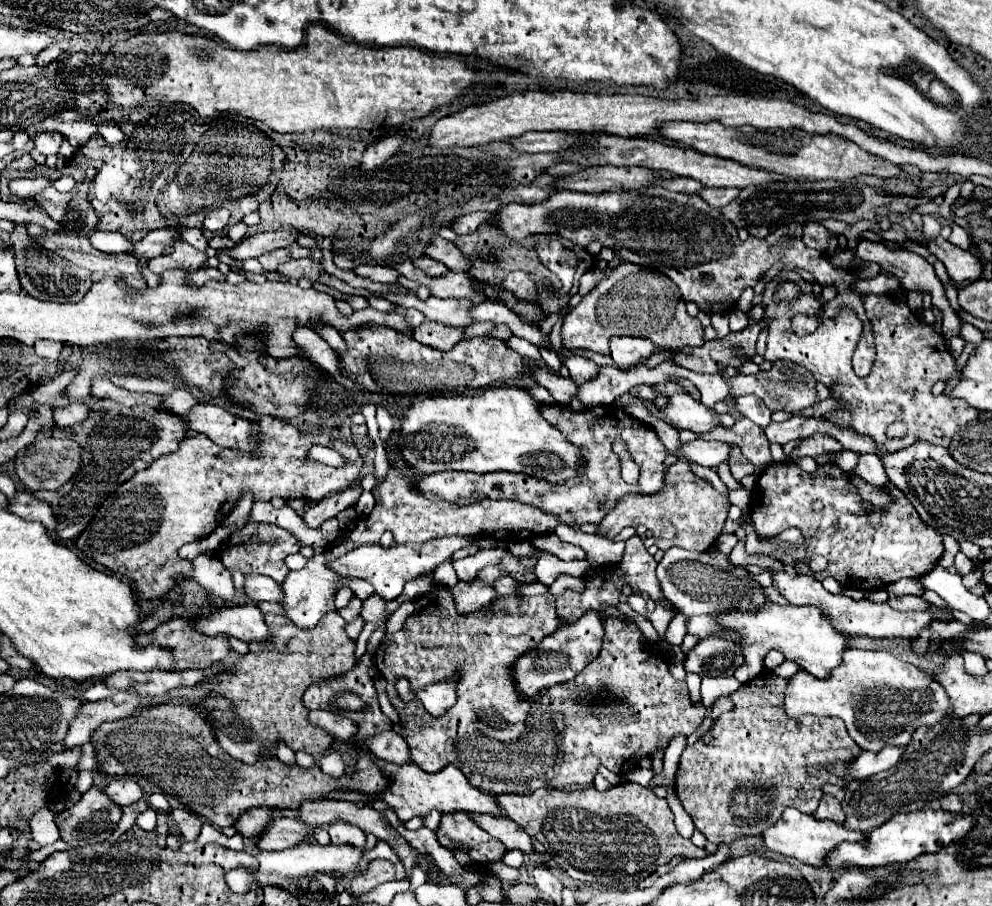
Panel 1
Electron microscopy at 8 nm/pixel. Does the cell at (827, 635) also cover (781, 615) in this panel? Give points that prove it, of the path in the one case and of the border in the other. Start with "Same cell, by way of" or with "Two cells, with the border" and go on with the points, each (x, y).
Same cell, by way of (804, 631)

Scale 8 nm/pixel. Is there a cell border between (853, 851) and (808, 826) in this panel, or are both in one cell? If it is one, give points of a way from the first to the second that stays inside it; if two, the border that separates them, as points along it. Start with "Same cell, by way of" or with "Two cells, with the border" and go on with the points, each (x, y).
Two cells, with the border (823, 866), (826, 855), (833, 848), (835, 848), (835, 846), (838, 846), (841, 842), (844, 841), (862, 842), (866, 838), (866, 833)

